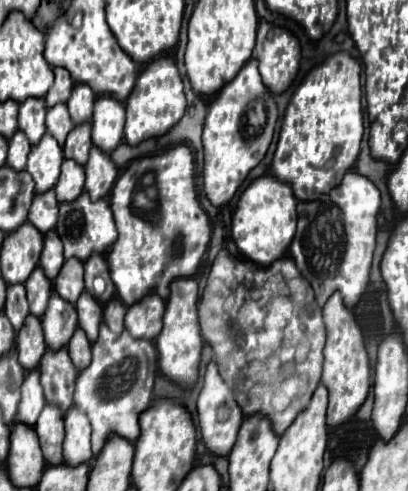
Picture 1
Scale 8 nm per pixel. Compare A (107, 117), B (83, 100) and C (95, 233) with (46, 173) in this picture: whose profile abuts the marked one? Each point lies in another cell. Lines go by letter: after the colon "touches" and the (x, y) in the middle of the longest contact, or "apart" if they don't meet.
A: apart
B: apart
C: apart

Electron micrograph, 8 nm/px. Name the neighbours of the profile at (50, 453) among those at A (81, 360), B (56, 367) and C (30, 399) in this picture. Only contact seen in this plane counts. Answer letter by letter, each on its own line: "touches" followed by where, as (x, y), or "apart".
A: apart
B: touches (56, 405)
C: touches (39, 414)

